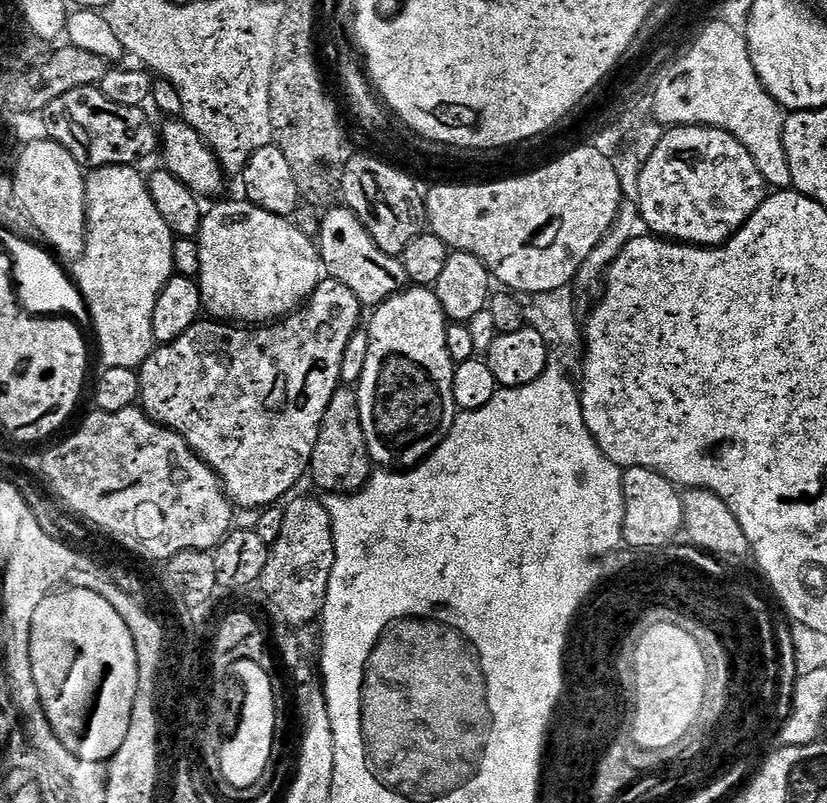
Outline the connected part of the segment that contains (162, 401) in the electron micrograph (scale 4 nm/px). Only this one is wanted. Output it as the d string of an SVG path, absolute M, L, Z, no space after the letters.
M324 278L303 307L283 317L282 322L275 326L237 326L232 322L217 322L212 318L201 319L173 344L157 347L140 365L139 403L143 411L147 412L157 424L163 424L164 427L177 432L184 439L185 445L189 449L192 447L200 455L199 459L220 477L220 482L224 485L224 490L233 505L240 507L241 504L244 508L256 508L255 510L266 509L280 502L280 499L283 501L289 495L287 492L303 478L304 471L310 468L315 444L319 440L320 428L323 426L323 416L335 392L342 387L340 376L343 377L346 372L343 368L343 356L346 354L351 336L361 327L360 311L362 305L354 290L350 290L350 286L342 286L342 282Z

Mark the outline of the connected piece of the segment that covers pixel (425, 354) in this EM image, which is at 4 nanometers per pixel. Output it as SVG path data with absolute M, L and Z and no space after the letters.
M409 286L385 304L375 305L372 325L367 325L368 357L359 373L358 424L364 433L368 454L384 470L411 470L423 464L450 434L458 409L454 402L454 363L447 348L450 321L444 315L432 288Z

